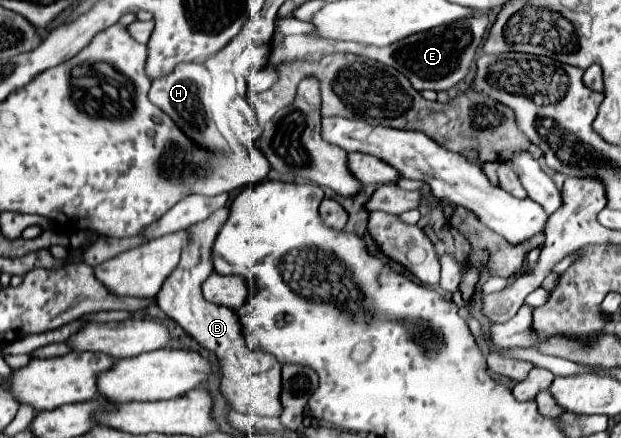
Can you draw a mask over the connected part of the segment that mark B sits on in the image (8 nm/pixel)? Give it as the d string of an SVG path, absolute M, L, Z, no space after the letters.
M223 207L223 211L215 211L205 223L197 223L191 227L195 231L195 243L191 243L191 251L183 255L179 261L179 267L175 269L175 275L163 283L159 295L157 295L157 305L159 309L177 321L197 343L201 343L205 349L213 351L219 361L221 361L221 393L227 397L231 407L235 411L243 413L255 413L255 415L267 415L267 417L279 417L281 403L279 403L279 391L281 391L281 365L275 363L277 359L271 353L265 353L263 349L255 347L251 349L245 343L245 333L243 333L243 323L239 321L237 311L229 307L215 305L207 301L201 293L201 285L205 283L207 275L213 275L213 243L215 237L221 229L221 225L227 221L229 209Z

